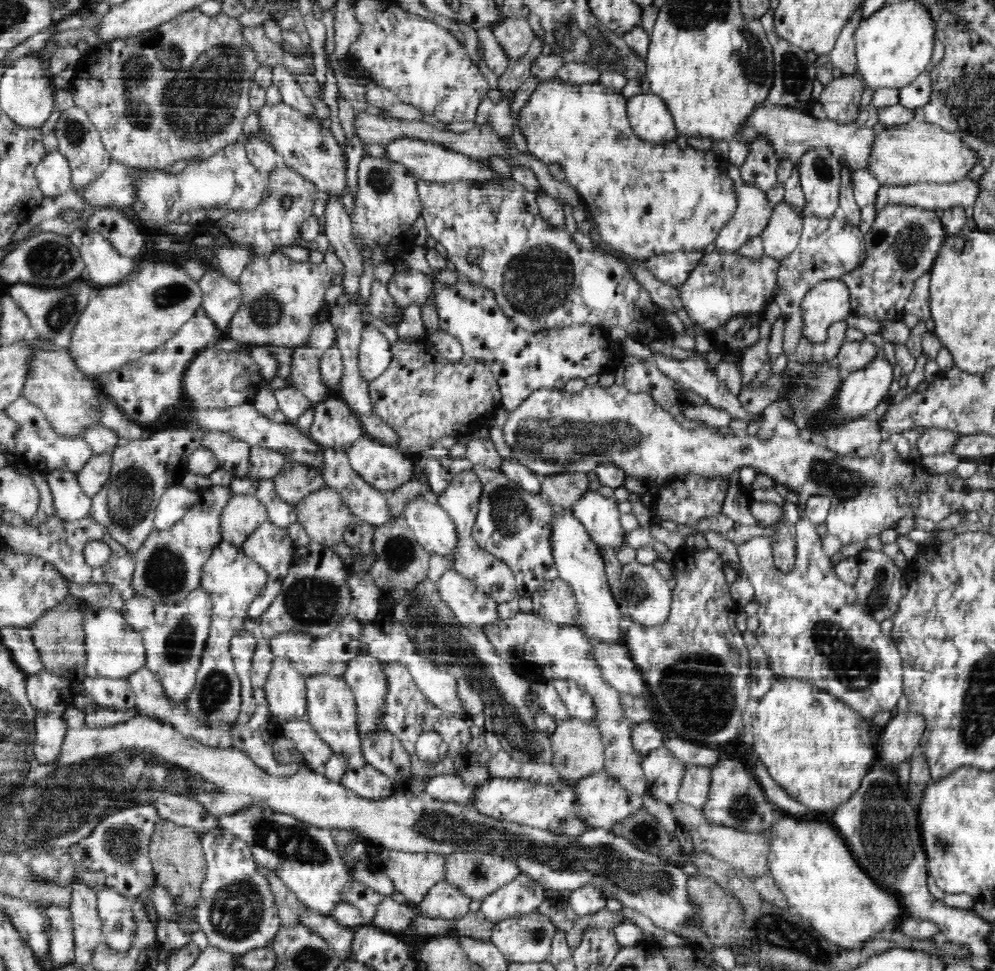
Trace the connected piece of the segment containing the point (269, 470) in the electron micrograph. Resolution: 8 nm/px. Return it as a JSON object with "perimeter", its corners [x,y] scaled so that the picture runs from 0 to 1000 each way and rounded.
{"perimeter":[[[260,458],[252,459],[250,467],[249,491],[253,493],[275,493],[290,475],[277,464],[273,464]]]}

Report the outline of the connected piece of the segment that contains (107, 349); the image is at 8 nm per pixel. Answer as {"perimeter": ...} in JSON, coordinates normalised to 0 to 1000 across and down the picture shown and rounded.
{"perimeter":[[[143,270],[125,290],[98,296],[69,348],[69,366],[80,383],[95,390],[101,383],[113,383],[164,356],[196,324],[203,311],[204,298],[185,276],[171,270]]]}

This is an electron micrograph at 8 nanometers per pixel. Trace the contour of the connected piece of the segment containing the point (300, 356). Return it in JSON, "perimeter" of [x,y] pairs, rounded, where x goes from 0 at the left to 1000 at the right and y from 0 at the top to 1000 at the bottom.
{"perimeter":[[[297,357],[291,363],[293,368],[291,393],[314,415],[335,409],[335,405],[330,402],[323,388],[322,374],[325,363],[324,359],[317,357]]]}

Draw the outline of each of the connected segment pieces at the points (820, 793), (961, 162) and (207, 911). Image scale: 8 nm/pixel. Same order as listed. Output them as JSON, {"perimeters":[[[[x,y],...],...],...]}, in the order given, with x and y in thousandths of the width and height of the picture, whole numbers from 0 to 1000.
{"perimeters":[[[[781,698],[778,704],[774,708],[774,711],[769,715],[768,719],[764,720],[763,727],[761,729],[760,742],[757,746],[757,764],[756,772],[762,777],[762,781],[768,785],[768,789],[772,791],[772,795],[776,797],[776,801],[796,820],[800,822],[802,826],[806,826],[808,830],[816,832],[817,836],[826,836],[828,840],[832,840],[832,834],[838,834],[842,828],[850,826],[864,809],[864,803],[871,797],[875,787],[879,785],[880,771],[879,771],[879,759],[873,742],[870,742],[866,736],[859,734],[856,729],[850,725],[845,724],[840,717],[836,717],[836,714],[824,712],[819,705],[814,704],[804,699],[793,699],[793,698]]],[[[921,120],[911,128],[890,131],[879,140],[869,174],[880,183],[884,193],[921,188],[953,189],[973,183],[973,176],[983,167],[983,157],[973,152],[964,140]]],[[[221,851],[201,864],[208,895],[198,928],[197,944],[209,965],[209,975],[234,984],[269,975],[282,956],[280,938],[269,905],[257,895],[260,890],[255,886],[252,872]]]]}

